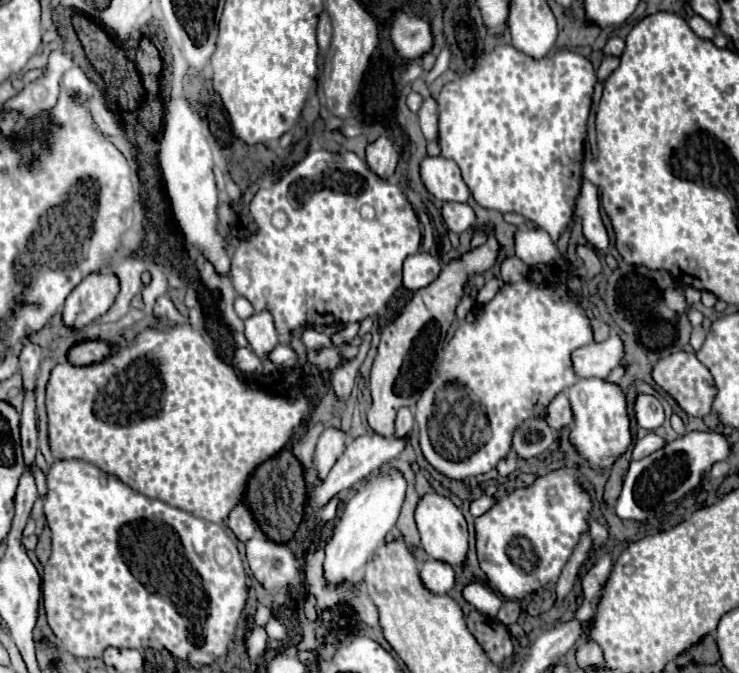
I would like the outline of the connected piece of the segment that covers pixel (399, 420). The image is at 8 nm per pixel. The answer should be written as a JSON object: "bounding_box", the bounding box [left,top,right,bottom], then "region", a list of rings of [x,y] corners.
{"bounding_box":[394,408,414,440],"region":[[[400,408],[398,414],[396,414],[396,422],[394,422],[396,430],[394,430],[394,438],[400,438],[400,440],[406,440],[408,434],[412,432],[414,428],[414,416],[408,408]]]}

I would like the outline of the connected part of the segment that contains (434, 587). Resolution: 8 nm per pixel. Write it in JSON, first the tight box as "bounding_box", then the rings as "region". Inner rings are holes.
{"bounding_box":[420,560,454,594],"region":[[[426,560],[420,570],[424,586],[434,594],[446,594],[454,586],[454,568],[442,560]]]}

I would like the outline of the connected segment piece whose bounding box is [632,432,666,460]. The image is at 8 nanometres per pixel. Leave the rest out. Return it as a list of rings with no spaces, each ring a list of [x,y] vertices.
[[[650,432],[648,436],[644,436],[644,438],[640,438],[640,440],[636,440],[636,442],[634,442],[632,458],[634,458],[634,460],[640,460],[640,458],[644,458],[644,456],[648,456],[648,454],[656,452],[656,450],[662,450],[664,446],[666,446],[666,440]]]

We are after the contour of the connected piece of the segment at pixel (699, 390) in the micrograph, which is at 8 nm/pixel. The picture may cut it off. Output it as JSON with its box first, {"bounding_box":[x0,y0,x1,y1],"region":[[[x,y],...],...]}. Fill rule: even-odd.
{"bounding_box":[652,350,716,418],"region":[[[678,350],[678,352],[672,352],[672,354],[666,356],[666,358],[660,358],[660,360],[652,366],[652,378],[654,378],[654,382],[656,382],[664,392],[668,392],[668,394],[676,400],[676,404],[678,404],[688,416],[704,418],[706,414],[710,414],[712,400],[714,400],[714,394],[716,394],[716,388],[714,388],[714,382],[712,382],[712,374],[710,374],[710,370],[708,370],[692,352]]]}

